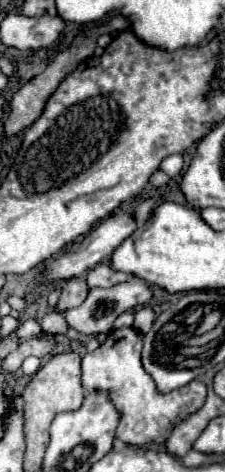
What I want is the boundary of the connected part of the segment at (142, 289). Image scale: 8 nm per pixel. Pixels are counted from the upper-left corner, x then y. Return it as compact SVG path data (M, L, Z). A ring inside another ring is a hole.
M130 275L128 281L118 283L114 287L108 289L90 289L86 301L80 307L68 309L64 311L64 317L68 321L70 327L74 327L76 331L84 333L84 335L98 335L98 333L110 333L112 331L112 323L118 315L122 315L124 311L132 311L136 305L144 305L152 299L152 287L150 283L144 283L144 279Z

